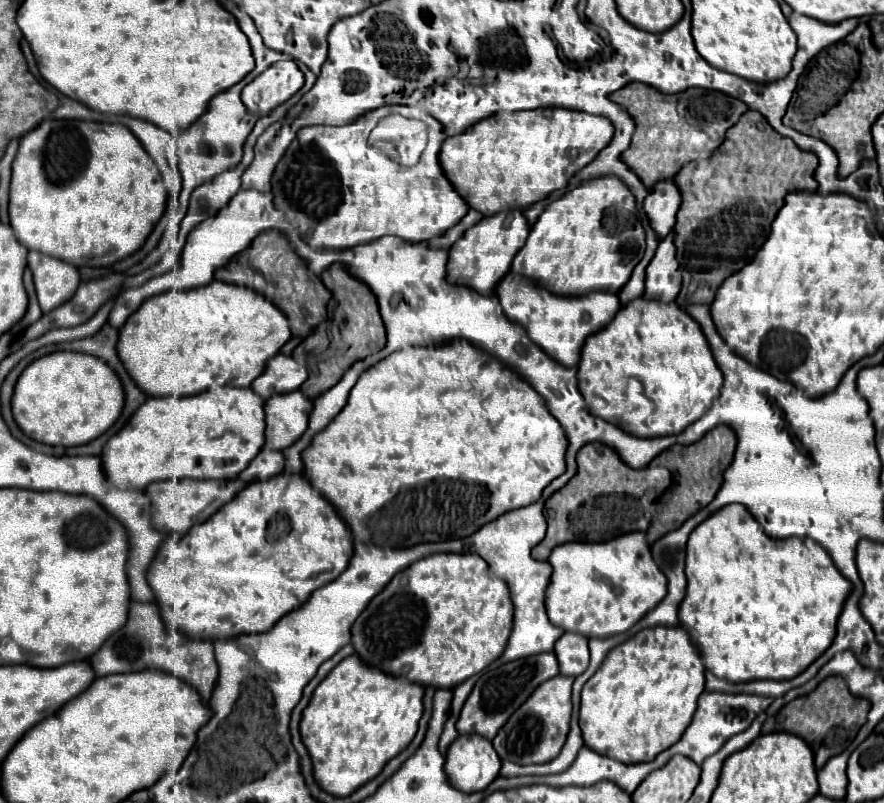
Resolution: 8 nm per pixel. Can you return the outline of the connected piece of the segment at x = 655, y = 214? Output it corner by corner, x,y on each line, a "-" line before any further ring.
664,179
658,181
650,195
644,201
644,211
648,213
654,231
658,233
658,237
666,237
674,225
676,225
676,211
680,209
680,191
674,183
674,179

